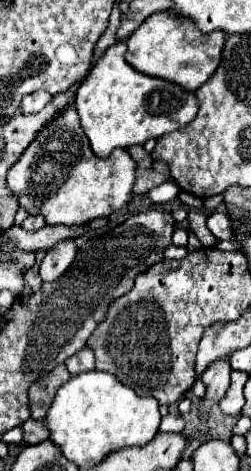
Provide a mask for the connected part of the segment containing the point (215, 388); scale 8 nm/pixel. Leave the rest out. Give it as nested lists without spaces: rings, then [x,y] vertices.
[[[223,358],[223,360],[213,362],[201,374],[201,380],[207,386],[207,392],[205,392],[205,396],[201,398],[201,404],[199,404],[199,420],[201,422],[207,422],[209,420],[211,406],[217,404],[225,396],[225,392],[229,388],[229,374],[231,374],[229,358]]]

